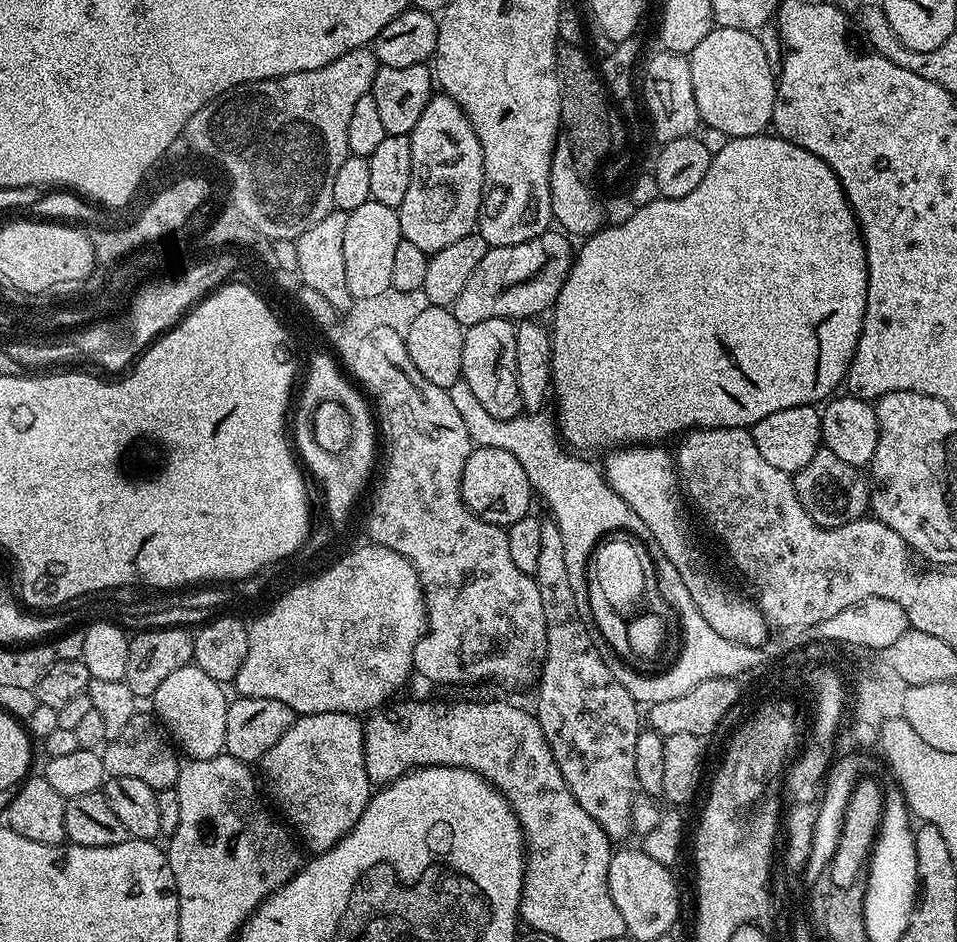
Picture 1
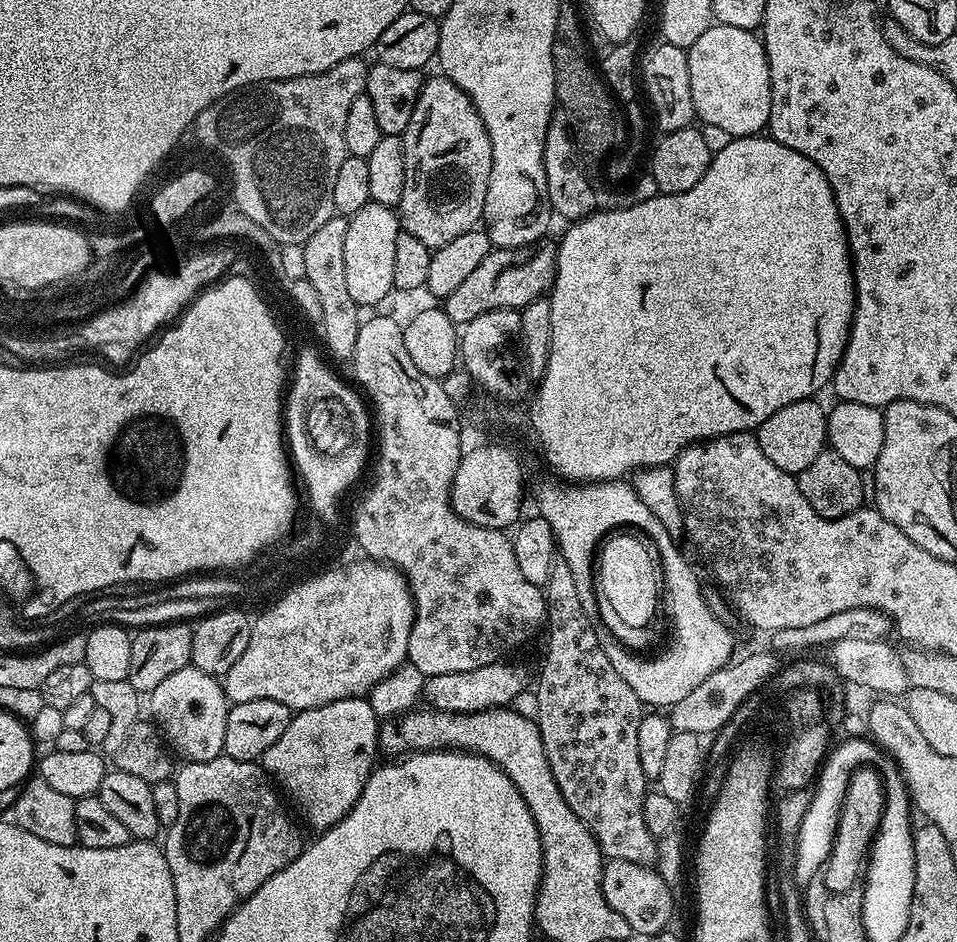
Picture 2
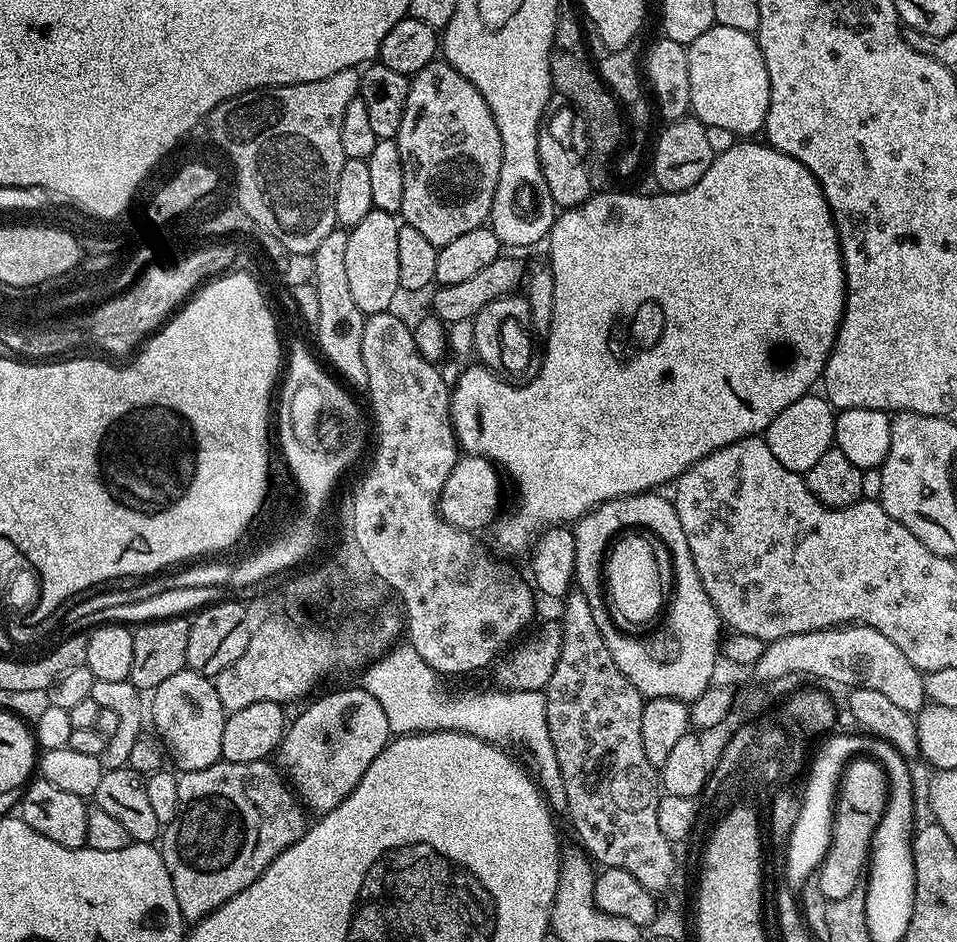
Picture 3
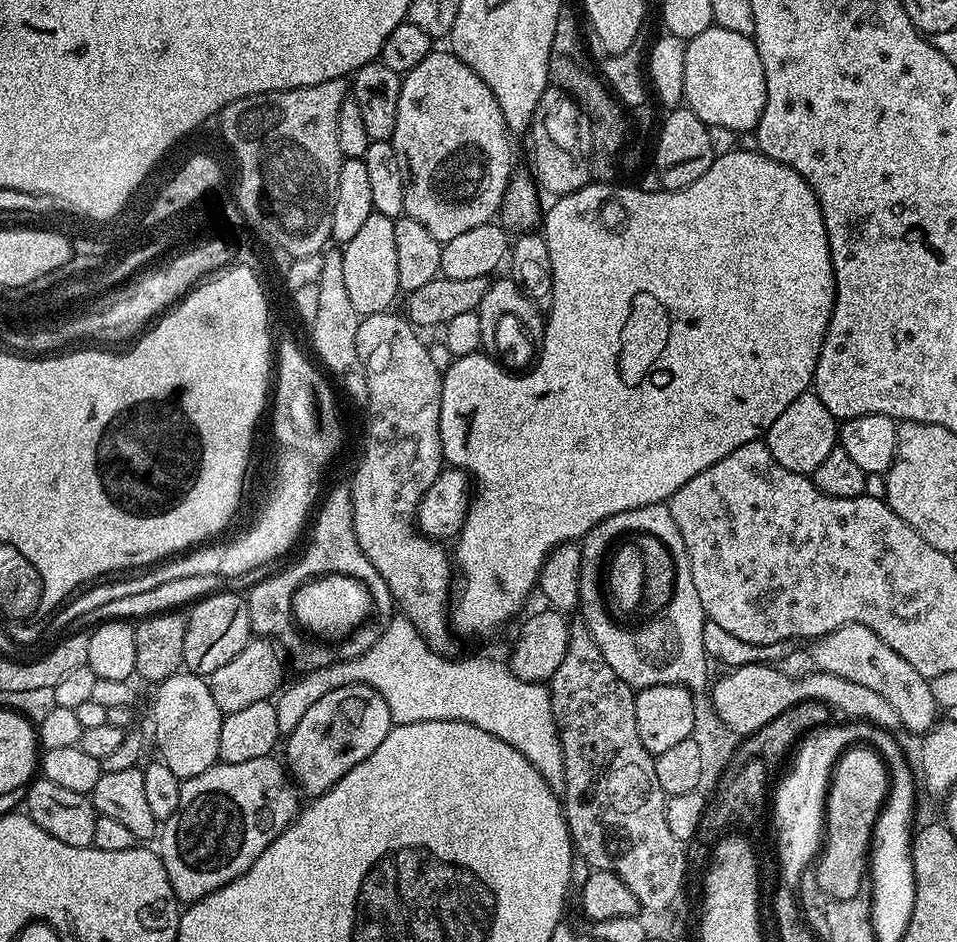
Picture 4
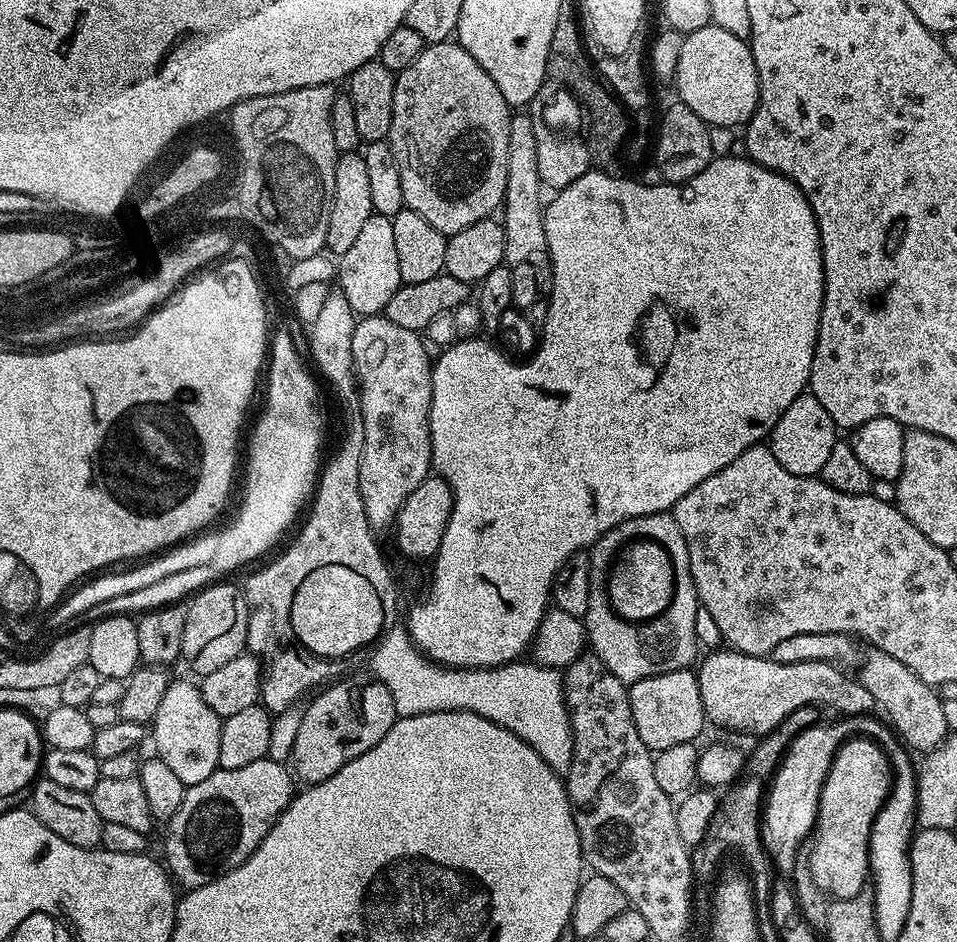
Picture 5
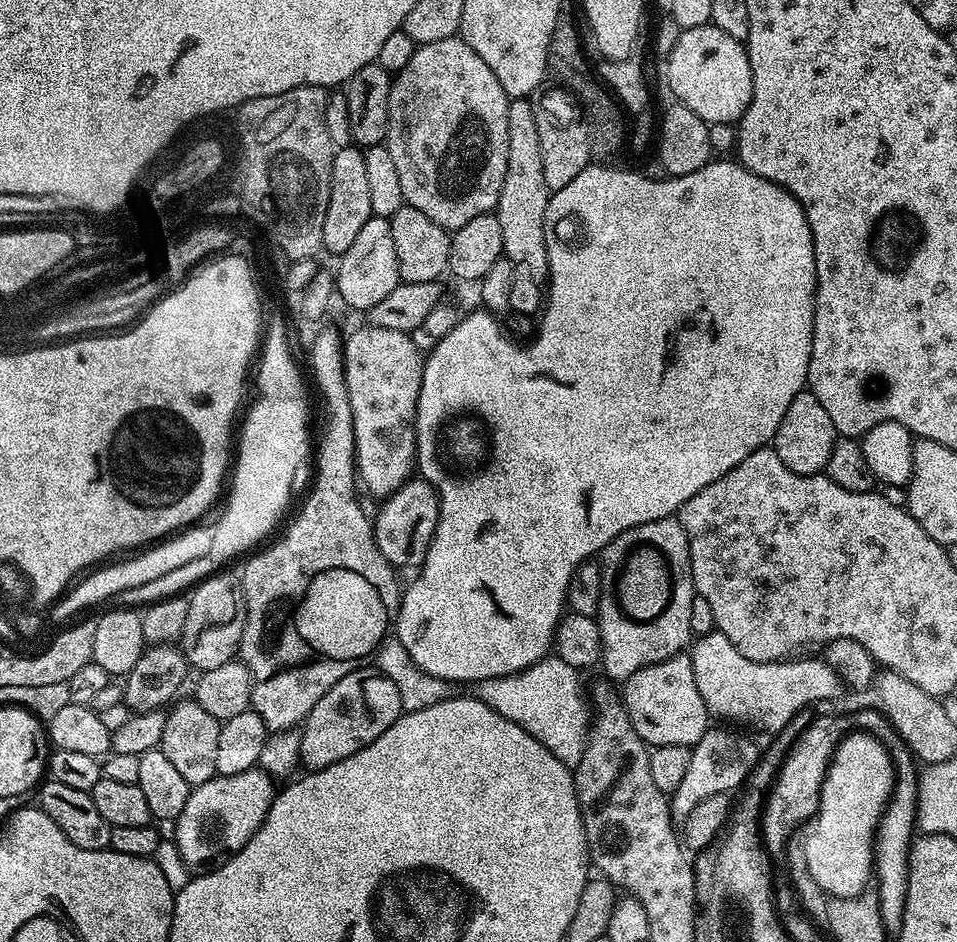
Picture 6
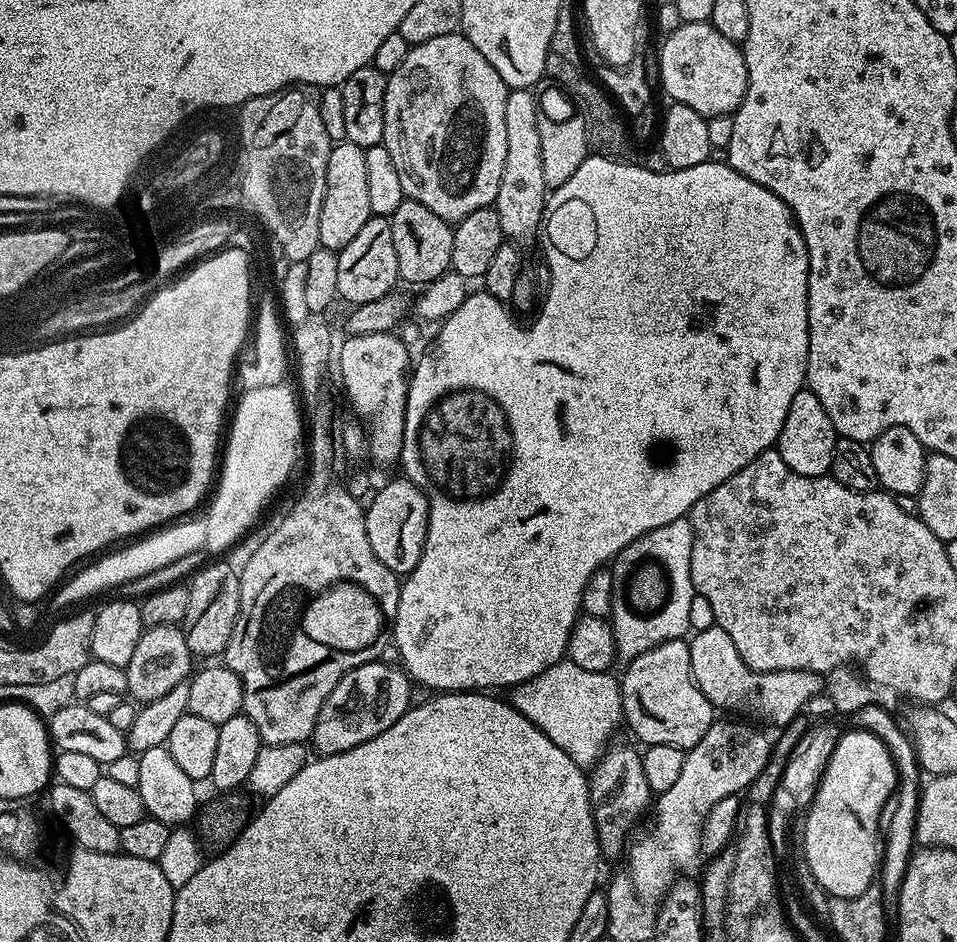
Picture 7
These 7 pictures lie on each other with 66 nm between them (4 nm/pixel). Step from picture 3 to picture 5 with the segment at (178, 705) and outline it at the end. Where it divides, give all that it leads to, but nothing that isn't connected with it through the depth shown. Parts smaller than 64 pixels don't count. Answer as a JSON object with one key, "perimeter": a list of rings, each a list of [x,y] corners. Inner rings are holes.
{"perimeter":[[[173,679],[150,723],[150,740],[156,743],[155,755],[170,766],[177,778],[182,778],[185,786],[202,782],[220,767],[218,742],[222,738],[221,723],[221,716],[206,706],[206,698],[202,698],[195,683]]]}

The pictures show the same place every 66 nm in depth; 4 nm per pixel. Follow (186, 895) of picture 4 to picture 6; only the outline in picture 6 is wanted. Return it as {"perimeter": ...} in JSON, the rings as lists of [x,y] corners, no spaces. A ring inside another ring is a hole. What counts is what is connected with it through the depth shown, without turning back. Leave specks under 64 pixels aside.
{"perimeter":[[[254,767],[242,774],[215,775],[189,791],[186,806],[174,821],[176,849],[189,873],[209,871],[244,849],[272,809],[278,791],[277,785],[272,784],[273,777]]]}

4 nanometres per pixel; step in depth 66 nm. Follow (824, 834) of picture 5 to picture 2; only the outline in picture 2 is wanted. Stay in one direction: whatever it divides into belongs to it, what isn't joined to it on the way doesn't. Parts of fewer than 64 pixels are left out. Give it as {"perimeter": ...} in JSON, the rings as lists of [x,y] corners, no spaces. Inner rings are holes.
{"perimeter":[[[860,768],[850,778],[846,794],[842,798],[840,817],[836,823],[836,837],[832,840],[832,849],[822,869],[822,880],[829,893],[850,890],[854,882],[862,879],[866,861],[870,856],[876,831],[880,829],[880,819],[884,813],[884,784],[879,772],[872,768]]]}

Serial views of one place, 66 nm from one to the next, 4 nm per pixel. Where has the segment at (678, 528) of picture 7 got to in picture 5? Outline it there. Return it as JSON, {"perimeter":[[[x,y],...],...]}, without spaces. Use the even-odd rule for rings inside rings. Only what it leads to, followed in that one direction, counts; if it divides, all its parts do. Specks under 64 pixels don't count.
{"perimeter":[[[671,511],[630,518],[614,526],[596,540],[587,557],[590,566],[590,602],[586,605],[582,621],[587,632],[587,647],[602,661],[606,670],[610,670],[610,674],[614,674],[614,678],[623,684],[631,686],[654,674],[670,674],[674,670],[692,668],[697,659],[696,619],[702,616],[702,609],[694,578],[690,574],[686,538],[682,538],[682,530],[678,530],[678,522],[674,522]],[[639,539],[660,544],[668,551],[670,558],[674,558],[676,589],[670,606],[666,606],[664,612],[643,622],[633,622],[617,616],[612,608],[608,600],[608,573],[620,555],[621,548],[628,541]]]}

